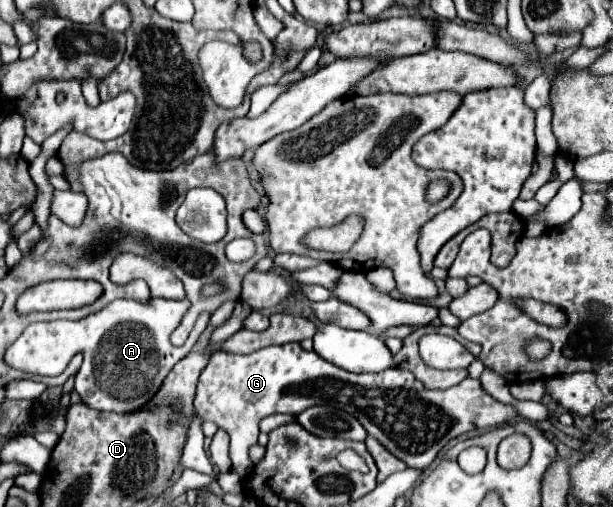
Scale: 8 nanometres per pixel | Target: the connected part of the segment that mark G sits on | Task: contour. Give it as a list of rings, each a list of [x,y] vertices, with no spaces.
[[[300,343],[272,345],[260,351],[254,351],[250,355],[236,355],[226,351],[212,353],[208,365],[204,367],[200,375],[198,391],[194,399],[194,407],[204,421],[214,421],[220,429],[228,431],[232,471],[236,471],[242,479],[246,479],[248,473],[252,473],[254,469],[254,463],[248,457],[248,449],[258,443],[258,423],[272,413],[298,415],[304,409],[314,405],[332,405],[354,415],[366,427],[368,435],[378,439],[392,455],[406,461],[406,465],[414,469],[426,469],[450,439],[456,439],[470,431],[480,433],[486,429],[494,429],[494,427],[500,427],[502,423],[518,419],[518,411],[512,405],[500,403],[492,395],[488,395],[482,389],[478,379],[468,377],[466,381],[450,389],[428,391],[406,369],[394,367],[394,369],[386,369],[386,373],[350,373],[328,363],[316,351],[304,351]]]

